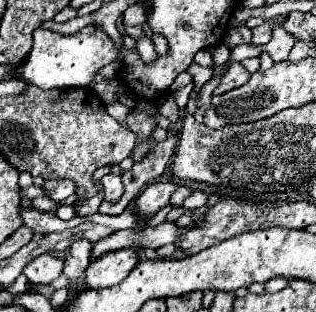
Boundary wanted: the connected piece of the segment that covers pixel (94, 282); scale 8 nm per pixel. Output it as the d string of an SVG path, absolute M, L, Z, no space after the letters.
M118 249L114 253L104 253L88 265L86 283L92 289L104 289L104 287L118 285L130 275L136 263L138 263L138 257L134 249Z

